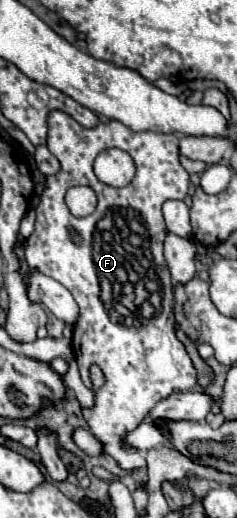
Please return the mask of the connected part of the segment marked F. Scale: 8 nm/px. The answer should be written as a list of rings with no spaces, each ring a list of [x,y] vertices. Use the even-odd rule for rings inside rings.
[[[53,110],[47,122],[47,148],[59,160],[61,170],[45,176],[45,188],[35,208],[35,232],[25,240],[25,260],[61,282],[79,306],[79,318],[73,324],[73,354],[81,380],[91,388],[91,364],[99,364],[105,374],[105,384],[95,394],[95,406],[83,410],[91,432],[107,446],[105,452],[121,470],[145,468],[143,454],[127,450],[119,438],[127,430],[135,430],[157,402],[195,384],[195,368],[175,336],[173,280],[163,258],[165,222],[161,214],[165,200],[187,196],[189,174],[179,162],[175,134],[139,134],[117,120],[83,128],[61,110]],[[107,148],[125,150],[137,166],[135,178],[123,188],[103,184],[93,174],[93,160]],[[71,186],[89,186],[97,194],[97,210],[91,216],[77,218],[69,212],[65,192]],[[71,230],[81,232],[81,242],[73,240]]]

